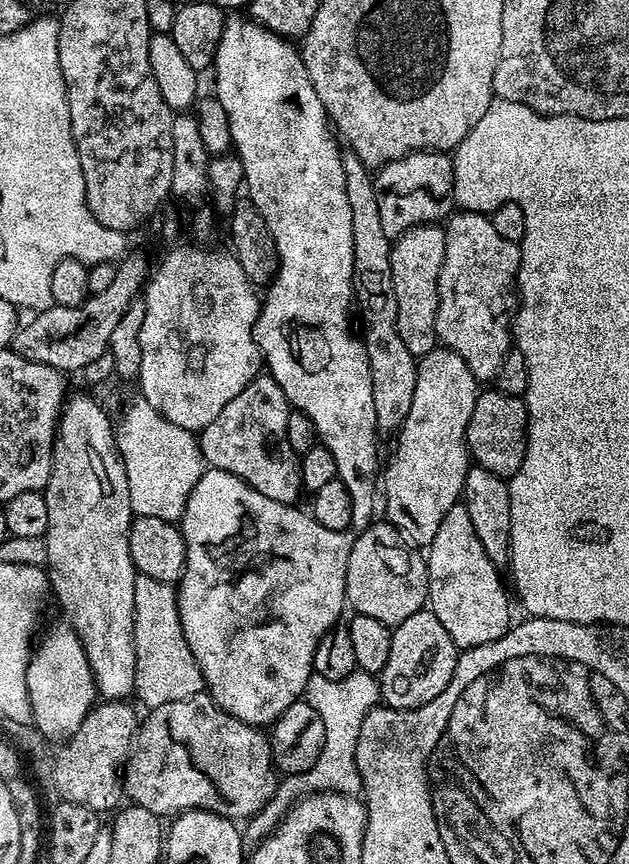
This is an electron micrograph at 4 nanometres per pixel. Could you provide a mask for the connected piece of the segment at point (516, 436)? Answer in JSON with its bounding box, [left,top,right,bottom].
[466,390,528,478]

